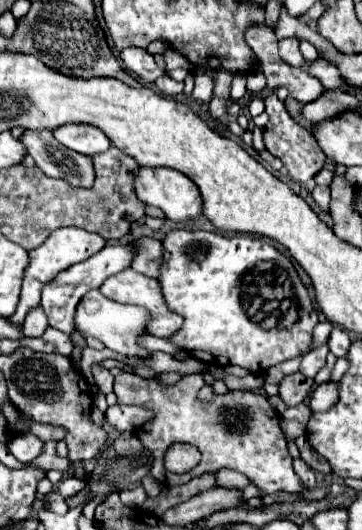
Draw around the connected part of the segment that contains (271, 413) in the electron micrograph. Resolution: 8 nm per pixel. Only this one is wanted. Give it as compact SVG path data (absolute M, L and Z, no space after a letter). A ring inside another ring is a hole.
M121 372L115 376L113 392L119 404L135 404L153 412L153 420L147 420L135 436L141 444L155 456L151 476L169 486L181 486L193 476L203 472L217 472L221 468L231 468L245 474L253 484L261 488L263 494L271 492L303 492L303 484L293 472L293 462L287 452L287 440L279 426L279 414L269 404L263 392L243 392L229 390L227 394L213 394L213 400L201 402L197 392L203 388L205 380L201 374L183 376L173 386L163 386L157 380L147 380L131 372ZM173 442L189 442L201 450L201 462L185 474L171 474L163 468L163 454Z

